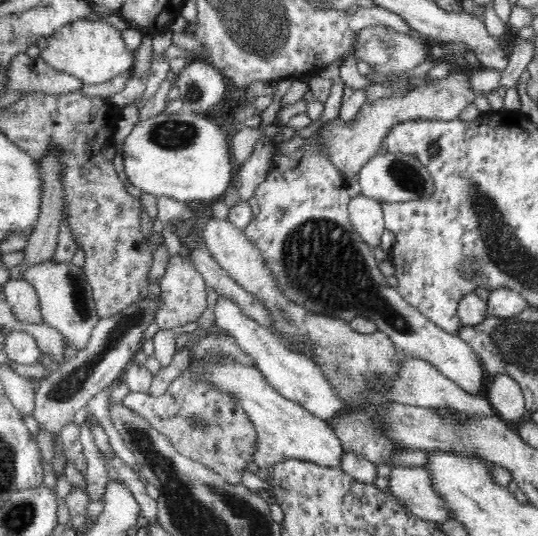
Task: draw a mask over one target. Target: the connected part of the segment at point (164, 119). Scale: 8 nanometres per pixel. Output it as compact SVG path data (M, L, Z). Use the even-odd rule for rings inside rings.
M184 108L178 114L160 112L136 122L122 143L123 164L130 183L157 196L184 203L211 204L235 184L238 165L230 156L230 123L216 124L204 115Z

